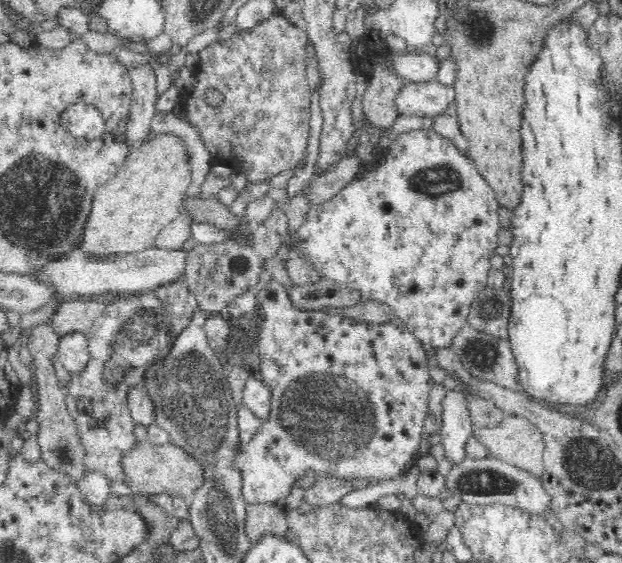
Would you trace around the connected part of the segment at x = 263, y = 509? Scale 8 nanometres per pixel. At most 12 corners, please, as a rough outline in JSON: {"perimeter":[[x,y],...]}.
{"perimeter":[[283,504],[247,506],[247,537],[286,540]]}

